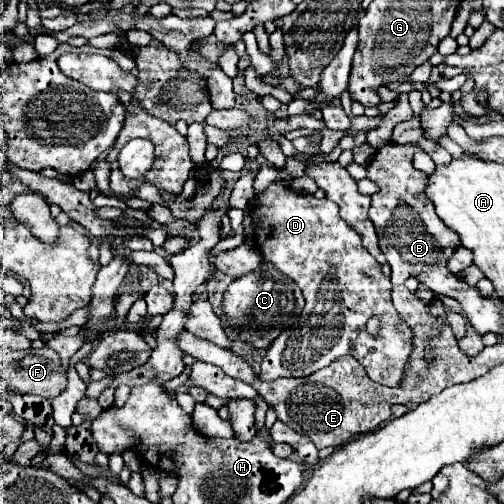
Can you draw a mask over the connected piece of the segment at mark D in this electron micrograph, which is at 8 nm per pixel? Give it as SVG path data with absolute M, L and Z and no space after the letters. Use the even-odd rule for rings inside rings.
M270 184L268 190L256 198L254 206L254 216L258 218L256 246L260 254L266 260L274 262L274 266L286 276L290 276L300 286L306 298L300 322L296 326L290 326L288 330L282 330L280 336L266 350L260 378L304 378L320 368L326 368L336 358L350 354L366 368L368 376L374 382L392 388L400 386L414 348L414 330L406 322L402 322L400 314L390 302L390 278L382 274L378 260L362 246L362 238L358 238L358 234L340 218L338 206L328 198L318 200L312 194L298 194L292 188L278 184ZM370 318L380 320L380 336L368 336L366 324Z

